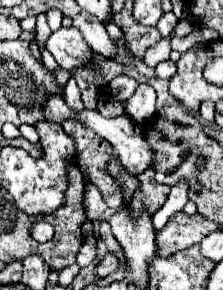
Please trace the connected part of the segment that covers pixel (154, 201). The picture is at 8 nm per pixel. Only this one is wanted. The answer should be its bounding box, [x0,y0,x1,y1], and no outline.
[130,167,170,215]

